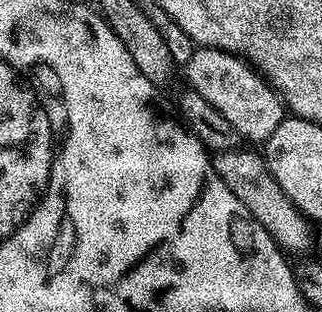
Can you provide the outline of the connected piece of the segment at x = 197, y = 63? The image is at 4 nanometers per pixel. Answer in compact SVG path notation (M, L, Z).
M195 48L192 59L184 66L185 84L195 89L224 119L235 134L247 137L250 141L264 143L280 127L284 116L283 100L262 83L261 79L241 61L242 57L226 53L223 49Z

